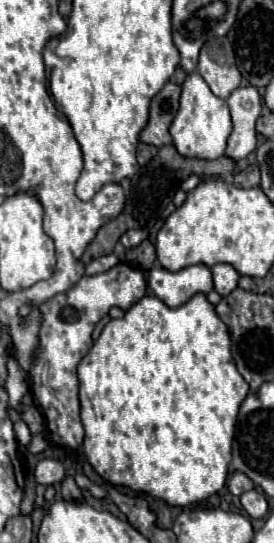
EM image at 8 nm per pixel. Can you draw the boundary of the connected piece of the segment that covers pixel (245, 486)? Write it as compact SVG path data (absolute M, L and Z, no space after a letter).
M234 473L234 475L230 477L230 481L228 481L228 489L230 489L232 495L240 497L242 493L254 489L254 483L252 483L250 477L246 477L246 475L242 475L242 473Z

